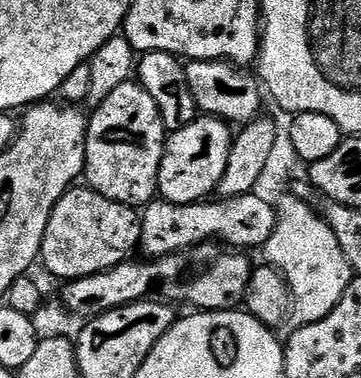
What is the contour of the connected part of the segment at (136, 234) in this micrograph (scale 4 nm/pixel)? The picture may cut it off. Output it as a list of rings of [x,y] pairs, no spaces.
[[[73,186],[54,206],[38,257],[39,263],[60,282],[81,280],[125,263],[140,242],[141,213],[135,207],[102,198],[93,188]]]

